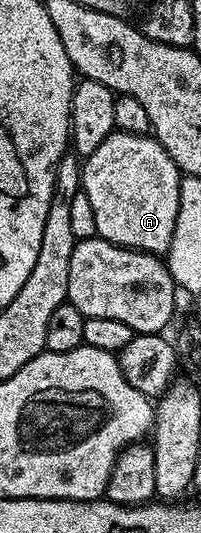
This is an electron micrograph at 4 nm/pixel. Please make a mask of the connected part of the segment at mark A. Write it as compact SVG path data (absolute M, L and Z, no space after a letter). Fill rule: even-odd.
M115 129L101 143L100 149L96 149L96 153L85 156L84 162L82 163L82 186L80 191L87 195L88 202L92 205L92 217L96 219L97 238L106 239L109 243L115 243L121 247L130 247L133 251L147 251L150 255L165 256L172 245L172 233L176 229L176 217L180 209L180 189L182 188L183 178L184 176L179 171L176 161L172 161L172 157L168 157L164 145L160 145L160 141L155 139L153 134L137 135L136 133L128 133L127 131Z

